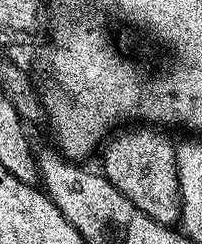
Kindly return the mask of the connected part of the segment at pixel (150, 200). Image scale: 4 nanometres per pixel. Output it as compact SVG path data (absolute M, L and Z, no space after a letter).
M126 126L101 145L101 175L105 176L136 210L161 224L177 225L182 220L182 191L176 166L176 144L154 126Z

